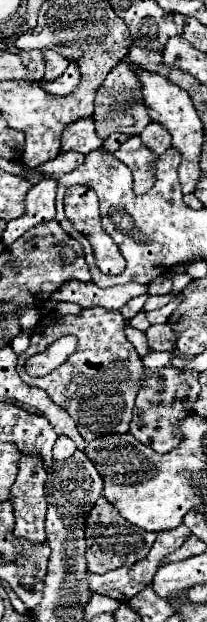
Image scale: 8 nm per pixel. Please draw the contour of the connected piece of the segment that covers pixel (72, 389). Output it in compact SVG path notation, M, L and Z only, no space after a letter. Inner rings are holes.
M100 307L82 309L80 315L60 315L58 311L52 311L46 317L40 317L36 329L30 335L28 349L18 355L16 371L20 379L28 385L44 389L56 405L66 409L70 417L76 421L80 435L88 443L102 435L128 431L136 393L140 389L142 379L148 375L140 361L140 355L136 353L136 349L132 349L132 343L124 337L124 327L126 319L122 317L120 311L106 311ZM68 333L78 337L76 351L66 359L64 365L60 365L52 373L32 379L24 371L24 361L30 355L42 351L58 337Z

